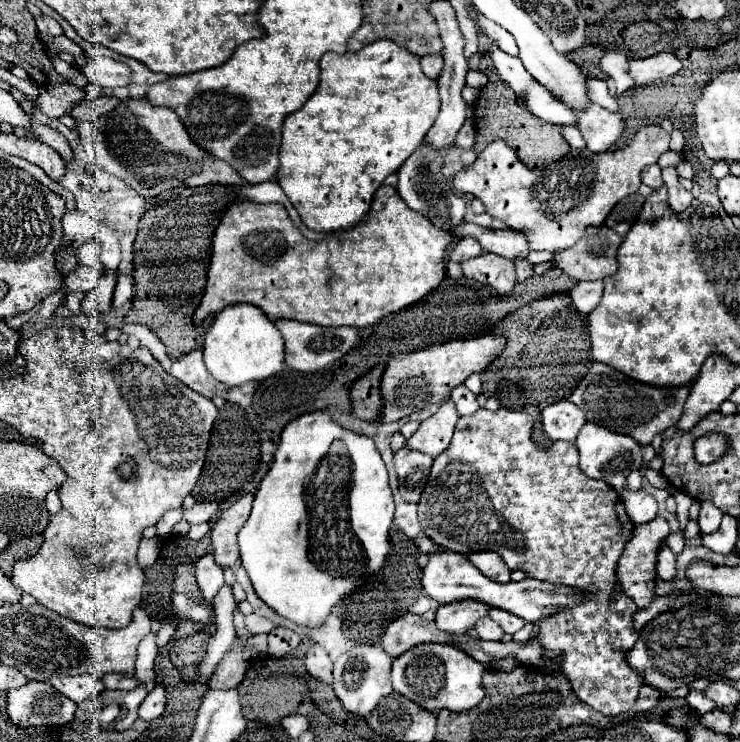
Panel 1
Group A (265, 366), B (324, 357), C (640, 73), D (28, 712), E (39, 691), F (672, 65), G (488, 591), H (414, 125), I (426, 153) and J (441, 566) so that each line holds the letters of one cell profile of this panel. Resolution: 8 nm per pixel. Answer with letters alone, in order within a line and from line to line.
A
B
C F
D E
G J
H
I

